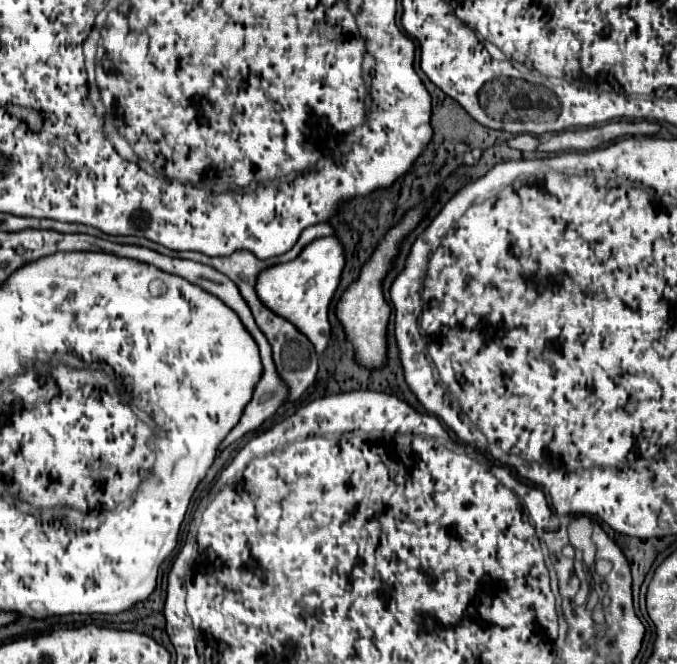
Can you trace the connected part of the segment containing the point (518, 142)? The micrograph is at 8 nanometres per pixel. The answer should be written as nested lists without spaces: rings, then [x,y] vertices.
[[[517,135],[509,141],[509,145],[519,151],[535,151],[535,149],[539,149],[541,143],[543,143],[541,137],[533,137],[533,135]]]

